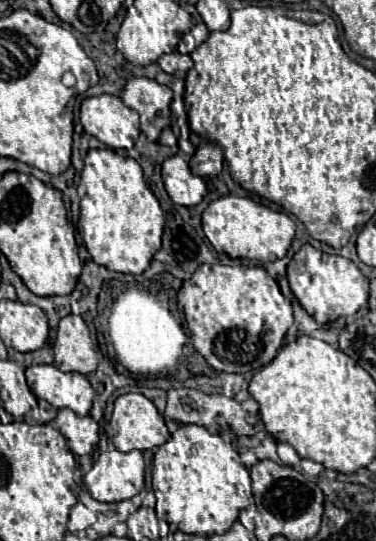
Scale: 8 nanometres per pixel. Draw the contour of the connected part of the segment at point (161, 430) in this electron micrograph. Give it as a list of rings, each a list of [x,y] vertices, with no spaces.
[[[122,394],[114,402],[114,412],[110,418],[112,426],[112,442],[120,452],[128,450],[150,450],[164,444],[170,438],[170,432],[164,424],[164,418],[156,410],[156,406],[144,394]]]

